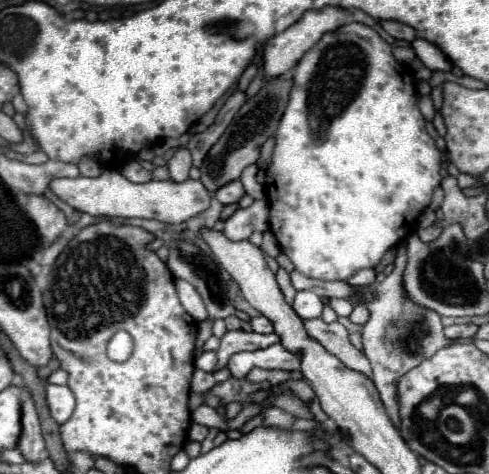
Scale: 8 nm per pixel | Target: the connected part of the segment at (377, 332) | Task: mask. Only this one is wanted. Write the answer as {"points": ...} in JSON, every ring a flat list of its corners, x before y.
{"points":[[398,247,398,255,394,261,396,269,392,275,388,275,382,283,360,287,360,291,370,291,370,299,354,299,352,287,346,281,320,281,302,275,300,271,290,273,290,281,294,289,308,289,314,291,320,297,344,297,352,303,364,303,370,309,370,321,364,325,362,341,364,341,364,355,372,363,372,381,380,393,380,399,386,407,386,413,390,415,392,423,400,427,400,415,398,415,398,395,396,385,398,379,422,363,422,359,434,355,434,351,440,351,442,347,450,345,452,341,444,337,442,319,436,311,430,311,426,307,418,307,416,303,410,303,406,295,402,295,402,267,406,267,406,247]]}

